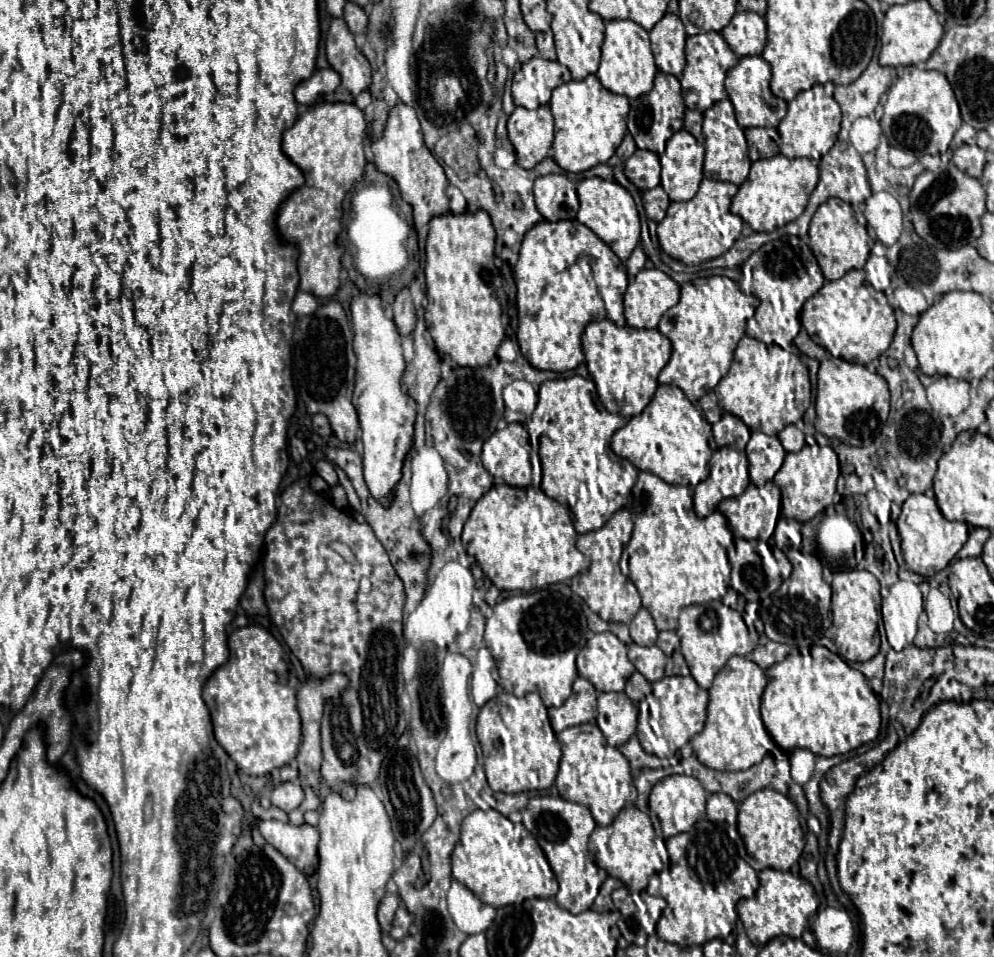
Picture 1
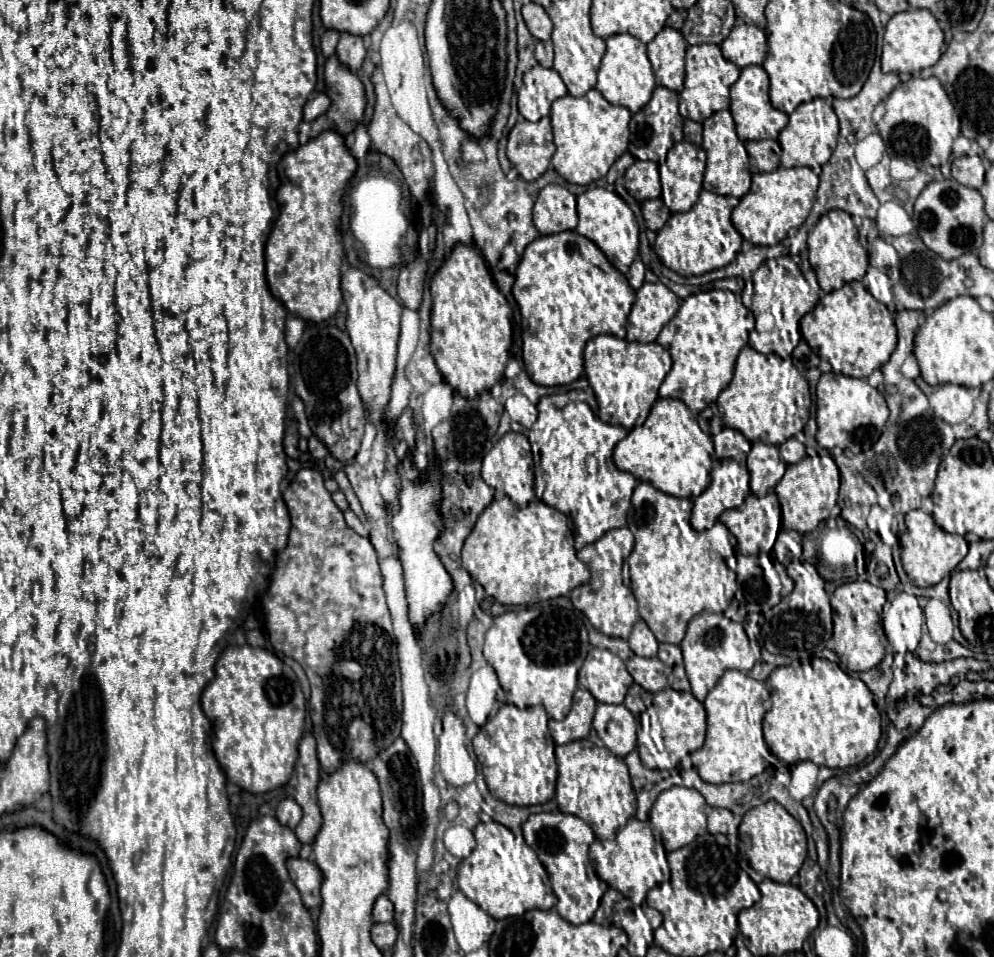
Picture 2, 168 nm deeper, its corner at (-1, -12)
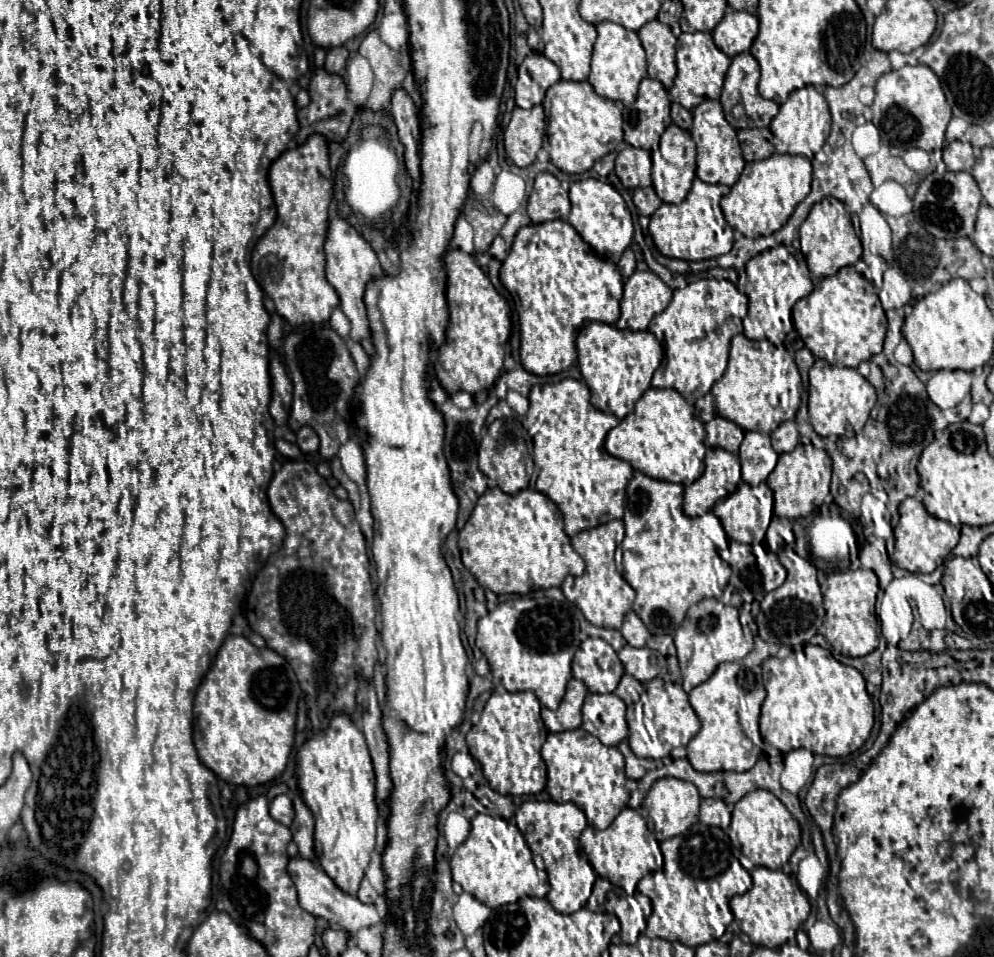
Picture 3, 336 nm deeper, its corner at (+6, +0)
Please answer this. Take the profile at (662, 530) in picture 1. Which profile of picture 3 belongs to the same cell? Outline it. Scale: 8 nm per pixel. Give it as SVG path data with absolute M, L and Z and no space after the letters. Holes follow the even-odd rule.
M635 471L627 485L625 503L625 536L617 555L622 557L622 575L625 581L629 581L629 585L637 593L633 611L641 617L651 635L673 635L693 603L699 603L705 597L719 599L722 596L732 569L721 558L719 549L729 548L729 540L719 518L712 511L694 518L683 513L683 487L677 483L659 481L647 477L641 471Z

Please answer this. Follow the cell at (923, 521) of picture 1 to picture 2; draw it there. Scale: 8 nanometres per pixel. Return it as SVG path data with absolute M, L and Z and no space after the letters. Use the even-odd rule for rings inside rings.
M914 509L906 513L906 533L899 537L900 547L902 547L902 565L904 571L908 573L908 579L916 587L932 587L940 583L944 577L948 577L954 567L966 557L969 544L960 535L946 533L940 529L932 515Z

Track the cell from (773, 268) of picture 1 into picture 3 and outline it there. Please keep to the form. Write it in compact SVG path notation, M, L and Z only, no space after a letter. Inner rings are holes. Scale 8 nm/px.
M785 245L775 249L767 249L755 255L749 263L738 271L737 289L748 297L748 313L742 320L743 334L751 340L760 341L767 339L773 345L781 347L785 335L793 329L791 309L793 305L807 297L813 291L813 281L803 275L795 257L787 251Z

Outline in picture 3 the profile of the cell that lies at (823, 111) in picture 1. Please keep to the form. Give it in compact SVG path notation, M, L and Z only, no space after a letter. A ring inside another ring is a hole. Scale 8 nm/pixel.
M811 85L793 91L769 125L769 130L778 139L778 144L775 145L777 153L805 155L809 159L813 159L813 155L823 147L825 139L829 137L829 129L831 129L829 105L825 97L817 93L815 87Z

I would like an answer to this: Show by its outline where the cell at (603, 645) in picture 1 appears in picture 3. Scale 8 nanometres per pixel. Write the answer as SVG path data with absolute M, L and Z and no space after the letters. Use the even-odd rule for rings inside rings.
M587 637L574 655L572 675L587 685L589 693L613 693L623 673L613 647L599 637Z

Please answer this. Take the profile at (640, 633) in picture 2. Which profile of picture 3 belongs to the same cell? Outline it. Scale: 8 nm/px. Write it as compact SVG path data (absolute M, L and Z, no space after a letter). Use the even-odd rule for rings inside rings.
M629 611L629 613L625 615L623 627L621 627L621 635L625 637L625 641L627 641L631 647L645 647L645 643L647 643L647 639L649 639L647 627L643 625L643 621L641 621L633 611Z

